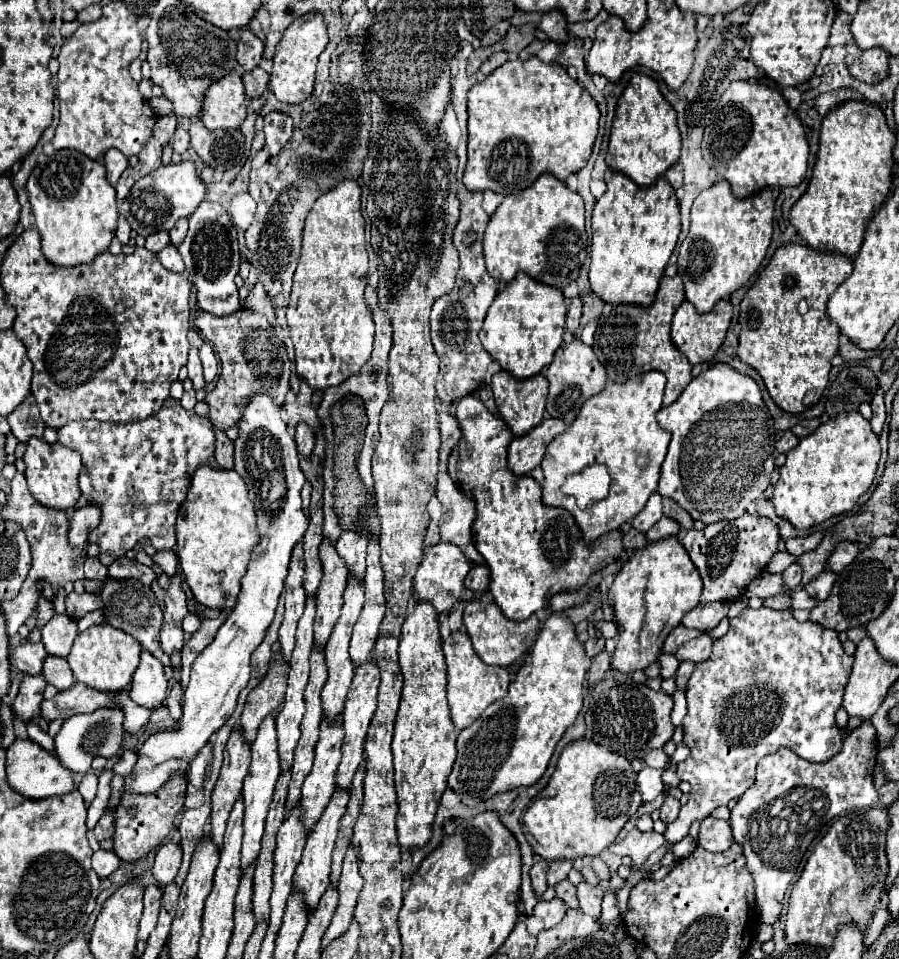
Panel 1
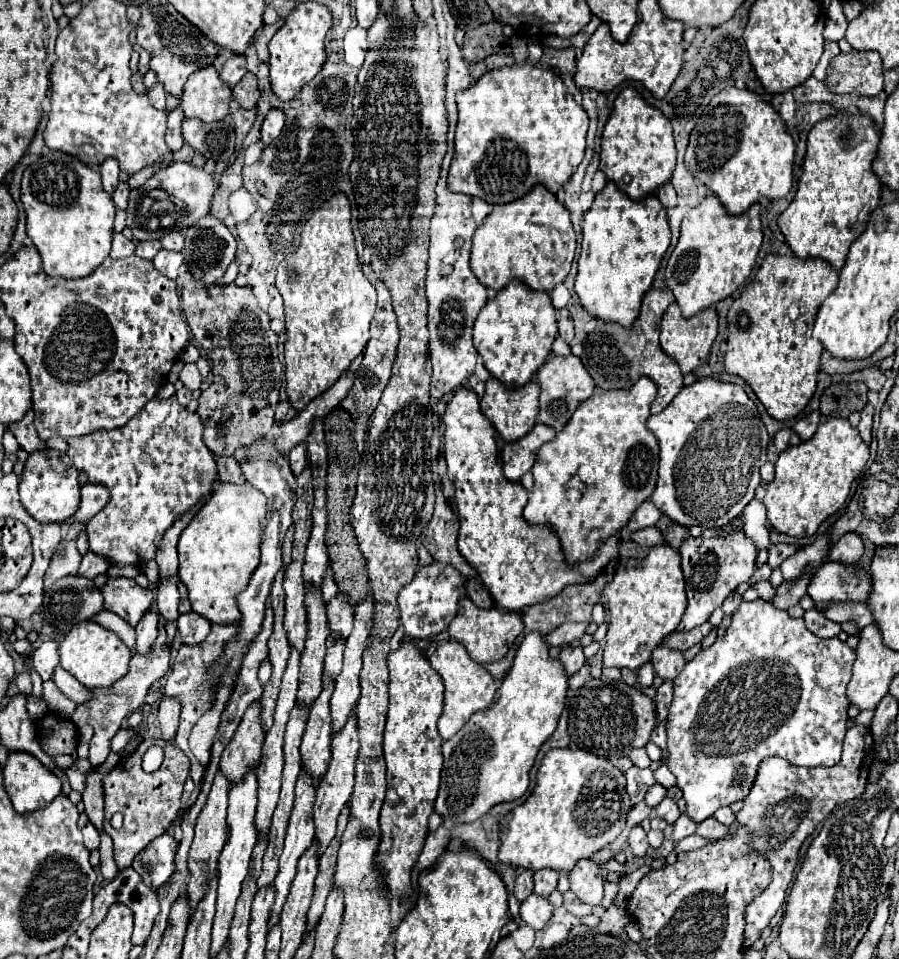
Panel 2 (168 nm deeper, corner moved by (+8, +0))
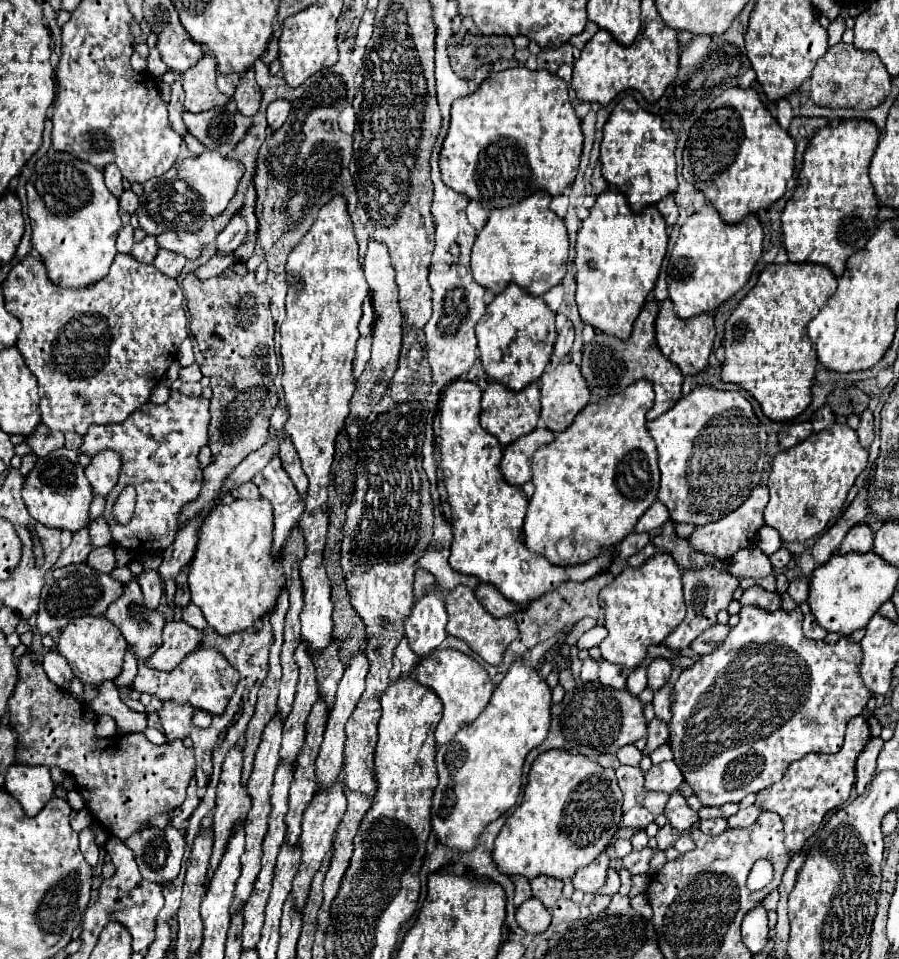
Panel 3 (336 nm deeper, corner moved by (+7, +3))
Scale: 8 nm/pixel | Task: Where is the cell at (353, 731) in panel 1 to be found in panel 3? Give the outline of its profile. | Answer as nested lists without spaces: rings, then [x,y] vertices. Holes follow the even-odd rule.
[[[335,783],[331,789],[327,791],[319,791],[315,795],[315,799],[309,803],[305,815],[303,815],[303,833],[301,833],[301,839],[299,839],[299,847],[301,847],[301,867],[295,875],[295,881],[293,881],[293,889],[291,889],[291,899],[293,899],[293,907],[297,911],[303,909],[305,901],[307,901],[307,895],[309,895],[309,887],[311,887],[311,881],[313,881],[313,875],[315,871],[319,869],[323,857],[331,851],[333,847],[333,837],[335,837],[335,831],[337,831],[337,825],[339,825],[339,819],[343,817],[345,813],[345,805],[347,805],[347,799],[345,799],[345,793],[343,793],[343,783]]]

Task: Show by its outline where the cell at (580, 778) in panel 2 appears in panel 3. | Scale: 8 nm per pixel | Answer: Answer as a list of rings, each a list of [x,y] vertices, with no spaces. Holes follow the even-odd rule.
[[[563,749],[545,751],[533,761],[529,769],[521,805],[513,811],[513,815],[509,815],[499,837],[495,839],[493,861],[499,871],[509,877],[521,875],[529,881],[539,875],[553,879],[571,879],[579,867],[593,863],[597,855],[611,845],[621,819],[621,803],[623,793],[617,785],[613,769],[603,769],[595,761],[583,755],[567,753]]]

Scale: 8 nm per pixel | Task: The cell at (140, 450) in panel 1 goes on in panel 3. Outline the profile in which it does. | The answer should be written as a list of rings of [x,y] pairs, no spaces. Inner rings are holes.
[[[171,391],[169,401],[163,405],[145,403],[143,407],[139,407],[139,411],[135,411],[131,415],[131,419],[127,419],[123,423],[105,423],[105,425],[89,427],[89,431],[83,435],[83,445],[81,445],[79,453],[95,455],[95,453],[101,453],[105,449],[113,449],[121,455],[121,461],[123,461],[123,467],[119,473],[119,483],[107,495],[107,507],[103,513],[111,531],[113,531],[113,543],[115,545],[129,549],[129,551],[149,549],[149,547],[153,547],[153,551],[163,551],[165,547],[169,547],[175,541],[175,535],[179,531],[179,511],[189,501],[195,501],[199,497],[199,491],[201,491],[203,479],[201,479],[201,467],[197,461],[197,453],[203,445],[207,445],[207,439],[209,439],[207,429],[209,429],[209,399],[187,397],[179,391]],[[127,485],[133,485],[137,489],[137,505],[135,505],[135,511],[133,511],[133,517],[129,519],[129,523],[121,525],[115,521],[113,505],[115,505],[119,493]]]

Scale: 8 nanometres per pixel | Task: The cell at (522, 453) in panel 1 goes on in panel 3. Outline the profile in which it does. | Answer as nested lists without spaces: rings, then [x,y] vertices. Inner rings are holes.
[[[535,429],[529,435],[523,435],[521,439],[517,439],[515,443],[507,445],[503,449],[503,459],[499,463],[499,469],[503,473],[503,477],[507,479],[507,483],[511,485],[525,485],[531,481],[531,459],[533,453],[551,443],[555,439],[555,435],[549,429]]]

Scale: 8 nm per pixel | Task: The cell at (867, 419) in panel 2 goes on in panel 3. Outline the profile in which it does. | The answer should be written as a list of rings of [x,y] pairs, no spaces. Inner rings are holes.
[[[865,409],[861,413],[861,423],[859,423],[859,429],[857,429],[857,437],[859,437],[861,447],[865,447],[865,449],[869,449],[869,445],[873,443],[873,413],[869,409]]]

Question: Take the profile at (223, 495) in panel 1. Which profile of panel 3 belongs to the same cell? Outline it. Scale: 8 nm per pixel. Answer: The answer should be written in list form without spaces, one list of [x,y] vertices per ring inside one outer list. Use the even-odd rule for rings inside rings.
[[[243,501],[219,505],[199,531],[199,543],[189,567],[191,601],[203,611],[209,627],[231,635],[255,625],[275,609],[275,599],[285,587],[281,561],[271,555],[273,507],[269,501]]]

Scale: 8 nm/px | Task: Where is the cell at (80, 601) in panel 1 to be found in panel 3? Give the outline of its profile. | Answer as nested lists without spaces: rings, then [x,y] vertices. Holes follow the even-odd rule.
[[[87,563],[79,565],[67,565],[53,569],[51,575],[45,581],[43,593],[41,593],[41,605],[37,613],[37,629],[45,635],[55,629],[65,629],[69,621],[83,617],[83,615],[103,615],[105,609],[123,595],[123,583],[113,579],[111,575],[99,573]]]

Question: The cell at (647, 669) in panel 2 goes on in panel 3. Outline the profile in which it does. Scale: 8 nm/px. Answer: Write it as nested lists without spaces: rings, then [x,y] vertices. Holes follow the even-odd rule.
[[[643,667],[633,669],[633,671],[629,673],[629,677],[627,677],[625,689],[631,691],[631,695],[637,697],[645,687],[647,687],[647,675],[645,675],[645,669],[643,669]]]

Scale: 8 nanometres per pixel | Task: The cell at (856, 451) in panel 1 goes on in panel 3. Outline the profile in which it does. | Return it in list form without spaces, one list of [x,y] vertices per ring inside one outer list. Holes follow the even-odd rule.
[[[835,423],[829,431],[813,433],[793,449],[773,457],[769,475],[769,503],[765,523],[779,531],[783,541],[807,541],[819,535],[831,517],[837,517],[845,505],[855,479],[867,467],[867,451],[859,445],[857,433],[849,425]]]

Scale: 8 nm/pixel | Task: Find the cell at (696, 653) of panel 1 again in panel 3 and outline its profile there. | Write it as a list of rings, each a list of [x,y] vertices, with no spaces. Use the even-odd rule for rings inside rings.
[[[655,659],[647,667],[647,685],[651,691],[659,691],[671,677],[671,663],[667,659]]]

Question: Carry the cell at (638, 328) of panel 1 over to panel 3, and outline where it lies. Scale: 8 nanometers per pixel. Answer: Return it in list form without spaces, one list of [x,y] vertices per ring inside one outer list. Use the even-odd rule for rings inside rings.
[[[647,301],[645,307],[641,309],[637,321],[633,323],[633,333],[629,341],[619,341],[611,335],[597,333],[595,339],[583,349],[583,363],[581,363],[581,373],[591,389],[593,395],[597,397],[609,397],[613,393],[621,393],[625,387],[629,387],[633,381],[647,379],[655,387],[655,401],[653,407],[647,413],[647,421],[657,419],[665,411],[669,411],[675,401],[681,399],[681,385],[683,385],[683,375],[677,365],[673,365],[669,359],[663,359],[657,341],[655,341],[655,329],[653,323],[657,319],[659,303],[657,301]]]

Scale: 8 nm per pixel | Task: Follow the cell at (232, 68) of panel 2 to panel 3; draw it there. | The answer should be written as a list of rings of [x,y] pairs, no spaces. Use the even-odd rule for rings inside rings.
[[[229,73],[229,75],[219,75],[219,77],[217,77],[217,87],[219,87],[219,91],[225,93],[229,99],[233,97],[237,83],[239,83],[239,75],[237,75],[237,73]]]

